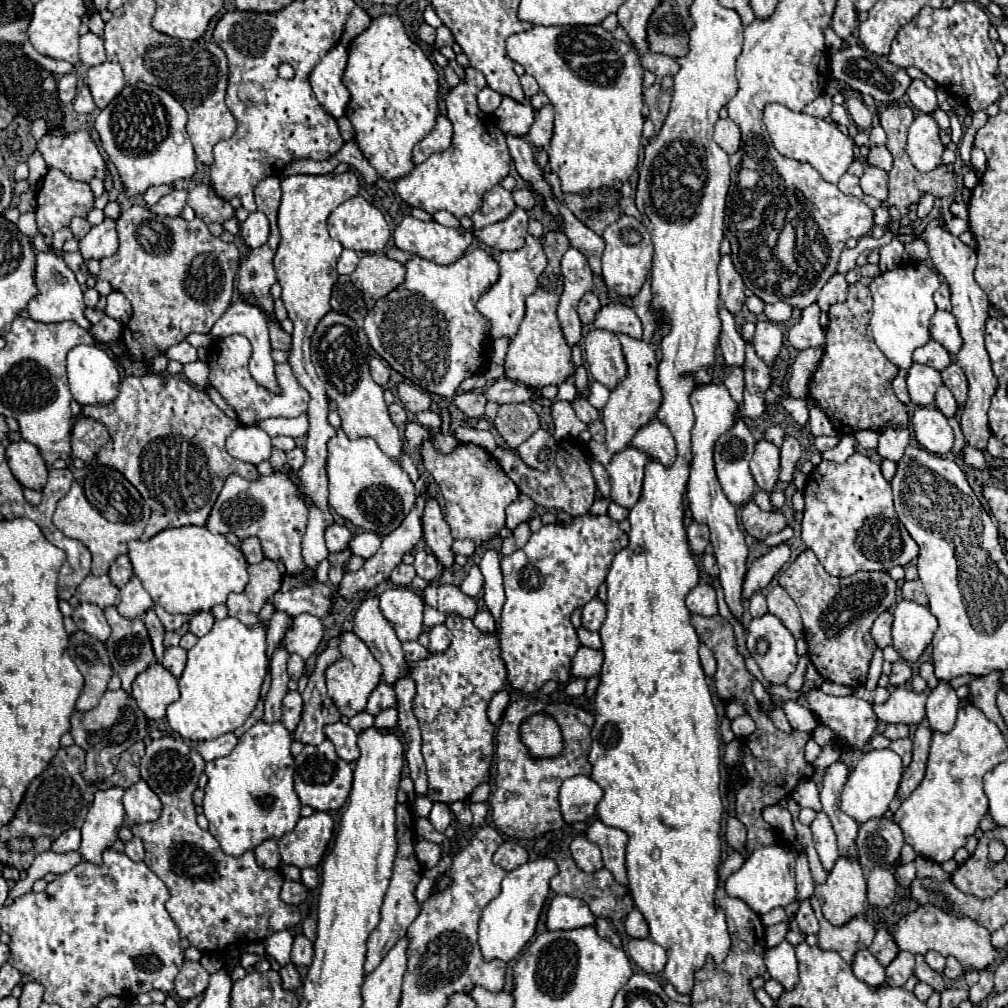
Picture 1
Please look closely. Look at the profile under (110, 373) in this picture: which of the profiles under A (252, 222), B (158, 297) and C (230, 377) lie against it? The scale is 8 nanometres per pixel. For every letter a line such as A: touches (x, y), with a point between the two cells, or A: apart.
A: apart
B: touches (119, 366)
C: apart

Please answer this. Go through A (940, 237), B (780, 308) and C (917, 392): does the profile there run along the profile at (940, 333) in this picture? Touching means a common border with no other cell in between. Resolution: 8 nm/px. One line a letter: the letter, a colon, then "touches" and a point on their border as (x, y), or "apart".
A: touches (958, 330)
B: apart
C: apart

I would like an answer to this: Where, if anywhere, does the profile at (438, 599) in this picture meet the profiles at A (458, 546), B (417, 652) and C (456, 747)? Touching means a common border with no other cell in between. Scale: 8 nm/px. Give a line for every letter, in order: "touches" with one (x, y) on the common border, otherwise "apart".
A: apart
B: apart
C: touches (459, 615)

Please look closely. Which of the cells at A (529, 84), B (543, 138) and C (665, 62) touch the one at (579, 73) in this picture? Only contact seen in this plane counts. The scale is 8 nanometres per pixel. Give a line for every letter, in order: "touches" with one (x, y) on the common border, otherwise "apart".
A: touches (534, 78)
B: touches (553, 124)
C: touches (640, 63)

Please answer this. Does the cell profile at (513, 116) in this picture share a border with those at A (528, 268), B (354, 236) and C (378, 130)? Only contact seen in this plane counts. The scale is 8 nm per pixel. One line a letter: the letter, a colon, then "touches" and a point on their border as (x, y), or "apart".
A: apart
B: apart
C: apart

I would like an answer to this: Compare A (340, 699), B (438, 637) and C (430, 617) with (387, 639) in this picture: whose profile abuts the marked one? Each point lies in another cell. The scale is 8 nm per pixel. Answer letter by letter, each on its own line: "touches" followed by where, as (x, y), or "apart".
A: touches (371, 653)
B: apart
C: apart

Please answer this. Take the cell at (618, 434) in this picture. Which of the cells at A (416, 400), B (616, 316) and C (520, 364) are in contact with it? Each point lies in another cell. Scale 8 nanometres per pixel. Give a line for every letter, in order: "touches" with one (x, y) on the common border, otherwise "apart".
A: apart
B: touches (629, 335)
C: apart

